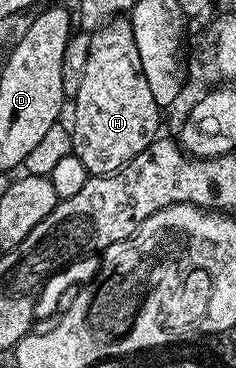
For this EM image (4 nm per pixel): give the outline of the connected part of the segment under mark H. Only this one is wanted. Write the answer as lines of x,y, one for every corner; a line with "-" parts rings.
118,18
97,29
89,36
87,70
75,97
75,128
72,132
72,155
78,156
89,176
107,176
135,158
149,143
158,139
162,109
151,96
147,78
141,72
139,49
130,21

